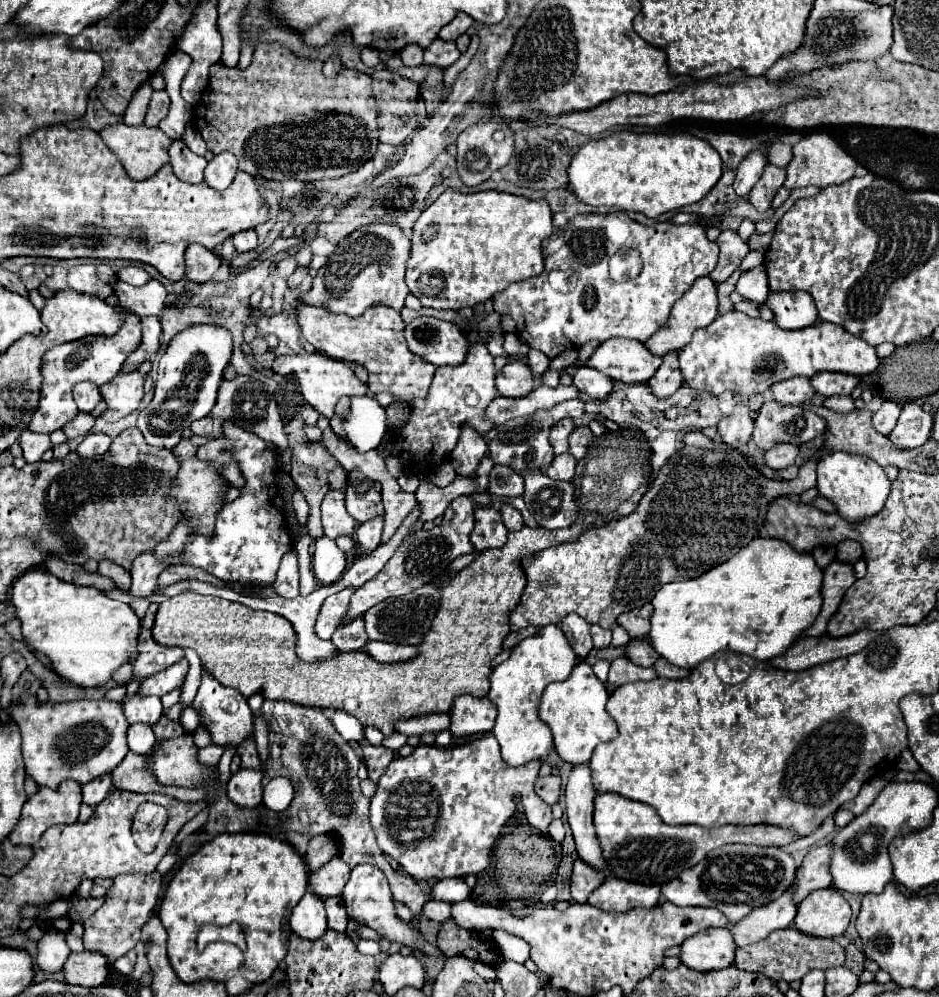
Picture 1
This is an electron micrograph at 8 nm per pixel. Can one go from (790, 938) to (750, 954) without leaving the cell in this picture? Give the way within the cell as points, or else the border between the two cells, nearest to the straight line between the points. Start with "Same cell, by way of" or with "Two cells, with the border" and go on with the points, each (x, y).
Same cell, by way of (770, 948)

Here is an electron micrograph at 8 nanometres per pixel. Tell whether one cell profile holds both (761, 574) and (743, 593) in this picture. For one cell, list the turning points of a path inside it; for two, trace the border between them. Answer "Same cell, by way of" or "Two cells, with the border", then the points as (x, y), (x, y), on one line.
Same cell, by way of (752, 582)

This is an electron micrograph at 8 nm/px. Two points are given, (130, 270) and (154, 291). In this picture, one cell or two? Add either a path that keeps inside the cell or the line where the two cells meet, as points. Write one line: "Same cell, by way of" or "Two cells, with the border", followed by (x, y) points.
Two cells, with the border (116, 281), (128, 283), (129, 285), (133, 285), (133, 287), (141, 287), (141, 285), (145, 285), (145, 283), (148, 283), (152, 279)

